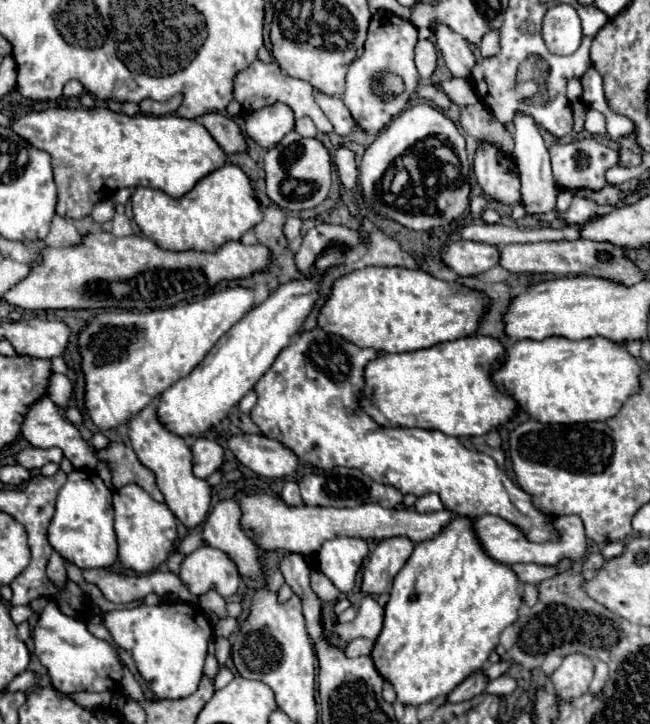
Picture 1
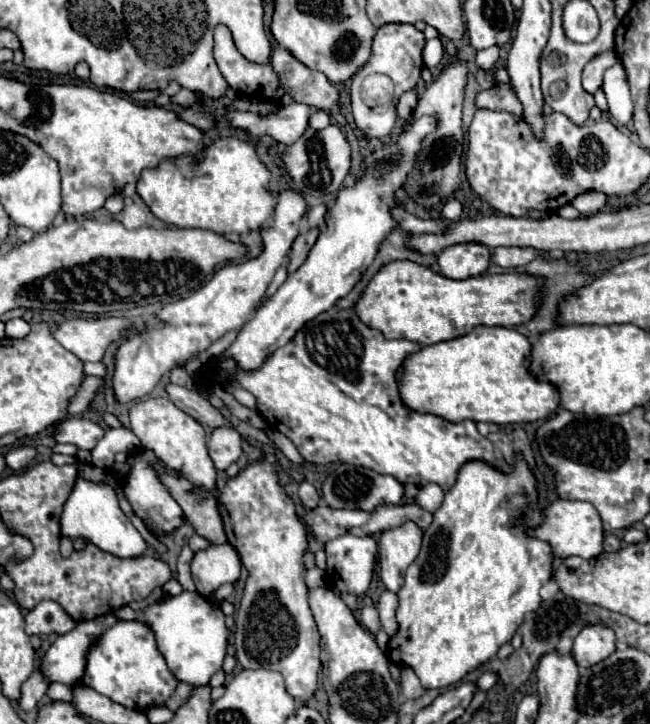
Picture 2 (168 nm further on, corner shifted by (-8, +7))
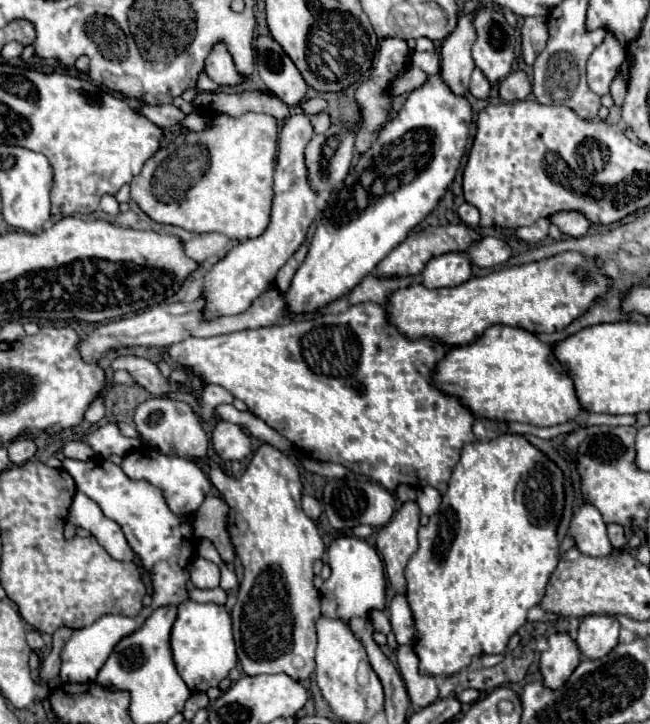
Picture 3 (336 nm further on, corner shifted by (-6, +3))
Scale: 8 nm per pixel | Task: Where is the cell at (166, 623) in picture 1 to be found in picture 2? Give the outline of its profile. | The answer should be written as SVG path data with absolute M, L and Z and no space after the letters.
M183 591L177 597L167 597L161 603L149 605L141 611L133 611L131 607L121 607L115 611L117 617L125 621L143 621L147 623L157 639L159 651L163 653L167 667L171 673L193 687L197 685L207 685L209 679L221 669L225 653L227 653L227 625L225 625L225 615L221 611L221 605L199 595L199 593L189 593Z

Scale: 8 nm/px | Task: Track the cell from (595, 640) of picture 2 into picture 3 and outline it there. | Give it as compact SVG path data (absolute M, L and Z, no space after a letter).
M587 615L577 631L575 643L579 651L587 659L605 657L615 645L619 637L619 623L609 615Z

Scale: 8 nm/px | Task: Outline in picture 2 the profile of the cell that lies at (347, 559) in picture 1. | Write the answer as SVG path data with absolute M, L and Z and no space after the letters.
M341 535L325 545L327 579L337 593L363 597L371 585L377 543L373 537Z

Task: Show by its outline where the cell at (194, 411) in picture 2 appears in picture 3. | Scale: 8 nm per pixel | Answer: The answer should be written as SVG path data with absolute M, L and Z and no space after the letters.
M117 357L113 363L111 363L111 369L125 369L129 371L139 385L143 385L149 393L153 393L155 397L161 397L161 395L169 395L173 393L173 385L161 375L159 367L147 359L141 359L141 357Z

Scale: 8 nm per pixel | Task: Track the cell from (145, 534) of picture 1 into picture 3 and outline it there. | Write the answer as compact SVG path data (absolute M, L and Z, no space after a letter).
M139 447L133 453L125 455L121 461L121 469L129 479L143 479L155 485L163 493L169 509L175 515L191 515L201 505L201 501L211 493L211 487L213 487L199 465L195 465L193 461L157 453L157 449L153 447Z

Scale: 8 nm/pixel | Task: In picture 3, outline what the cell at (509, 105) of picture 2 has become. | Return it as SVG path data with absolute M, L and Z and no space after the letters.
M523 71L511 73L499 83L499 97L507 103L523 101L529 93L531 93L531 85L529 85L527 75Z

